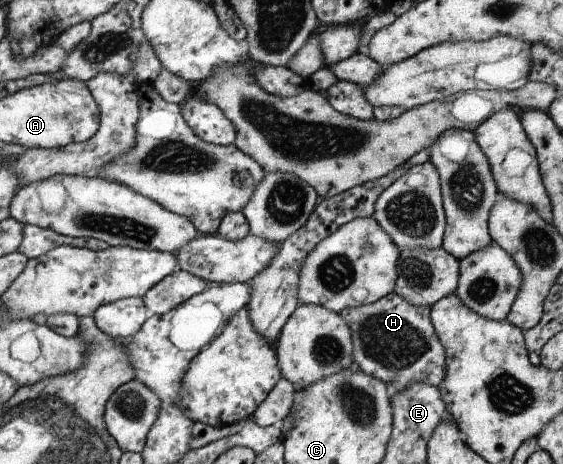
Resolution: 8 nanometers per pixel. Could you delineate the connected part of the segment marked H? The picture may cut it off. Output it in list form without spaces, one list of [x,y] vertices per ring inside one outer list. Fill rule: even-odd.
[[[395,291],[373,304],[341,311],[352,330],[356,367],[386,383],[392,392],[410,389],[414,383],[442,385],[448,358],[432,318],[432,307],[417,306]]]

